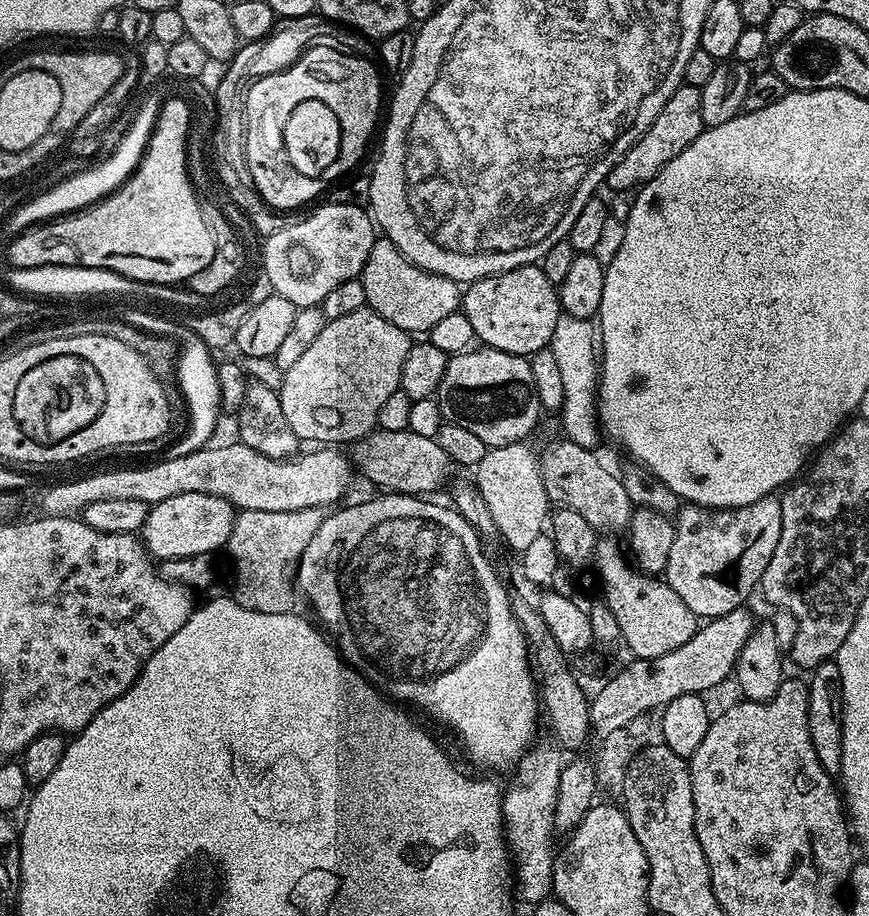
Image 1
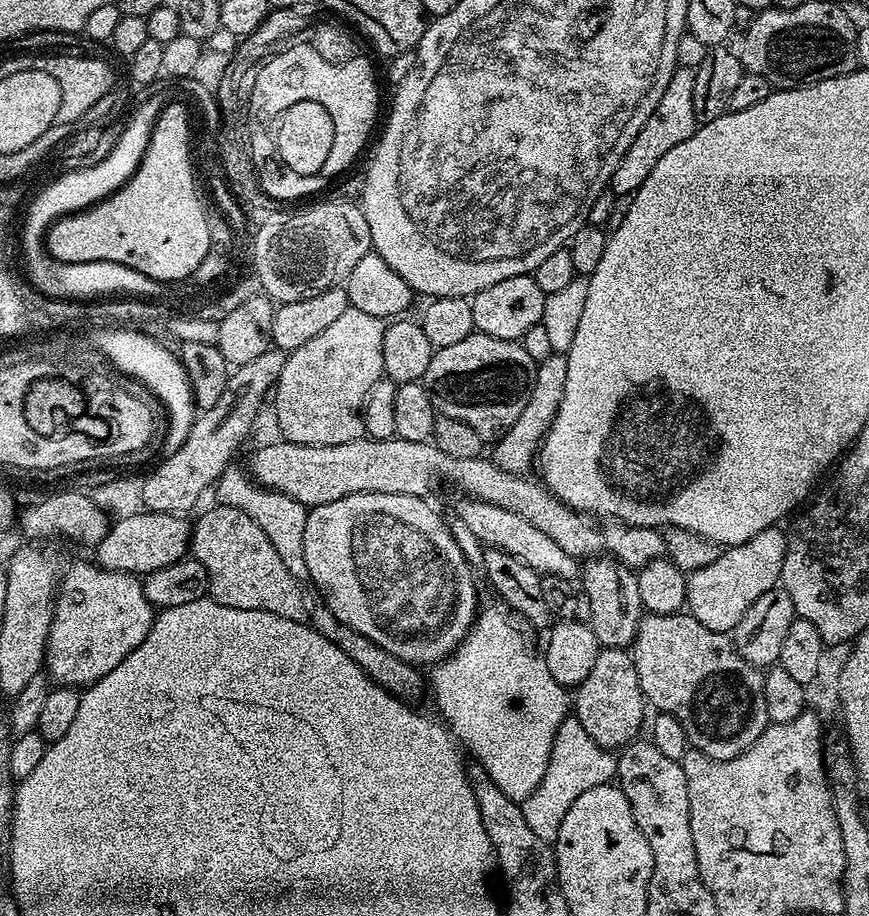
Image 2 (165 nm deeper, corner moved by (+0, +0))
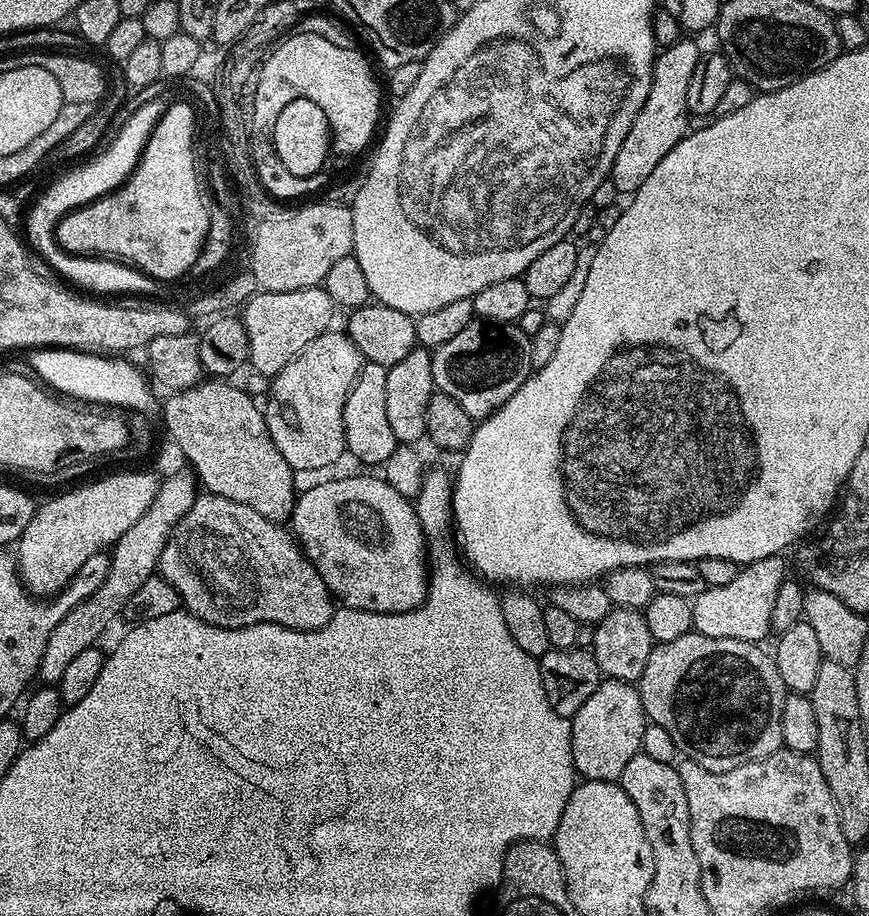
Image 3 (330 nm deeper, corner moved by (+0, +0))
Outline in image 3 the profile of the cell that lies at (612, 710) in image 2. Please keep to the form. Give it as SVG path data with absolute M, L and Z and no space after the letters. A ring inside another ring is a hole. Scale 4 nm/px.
M601 679L598 690L571 717L572 764L584 780L619 781L626 762L640 751L646 723L639 687L627 680Z

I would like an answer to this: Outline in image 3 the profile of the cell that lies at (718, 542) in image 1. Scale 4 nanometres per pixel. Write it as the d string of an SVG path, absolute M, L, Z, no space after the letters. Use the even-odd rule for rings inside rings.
M783 555L771 556L745 564L736 571L731 582L726 582L726 586L706 587L698 593L692 600L693 629L710 638L763 641L763 636L773 631L774 602L786 579L784 559Z

